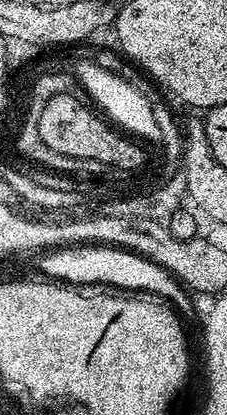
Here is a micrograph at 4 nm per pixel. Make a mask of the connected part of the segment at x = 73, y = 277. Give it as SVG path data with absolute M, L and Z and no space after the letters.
M85 244L82 246L58 246L45 250L39 255L40 270L45 279L61 284L71 284L77 288L99 284L104 288L119 288L124 292L147 292L167 300L173 307L181 308L188 302L185 287L149 258L122 250L114 246Z

